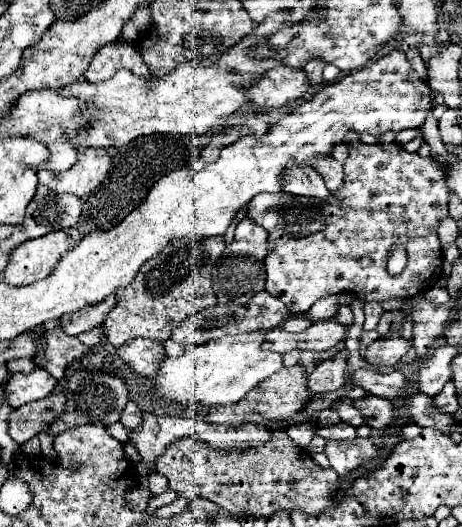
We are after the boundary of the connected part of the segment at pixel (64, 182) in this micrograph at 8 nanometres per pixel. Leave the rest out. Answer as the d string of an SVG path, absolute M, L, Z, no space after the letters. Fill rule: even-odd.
M85 147L77 151L77 163L71 169L61 173L39 170L37 176L39 184L47 185L51 191L85 197L103 183L103 179L109 175L109 169L111 157L105 149Z

